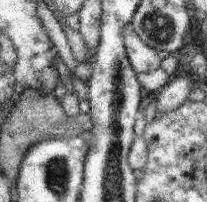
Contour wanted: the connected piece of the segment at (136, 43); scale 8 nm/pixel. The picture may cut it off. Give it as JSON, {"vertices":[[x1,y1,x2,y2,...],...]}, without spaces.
{"vertices":[[132,23,125,29,123,37,131,65,137,73,151,73,161,68,162,59,159,59,159,53,139,37]]}

